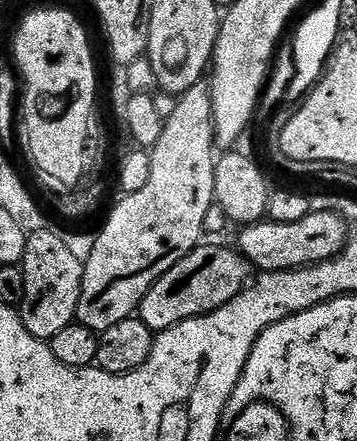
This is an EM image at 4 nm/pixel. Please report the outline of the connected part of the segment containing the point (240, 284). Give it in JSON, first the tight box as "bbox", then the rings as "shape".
{"bbox":[136,245,252,332],"shape":[[[199,245],[180,264],[176,264],[144,296],[136,314],[146,327],[161,332],[180,325],[189,318],[210,314],[216,308],[232,301],[239,292],[245,290],[252,278],[252,267],[237,249],[226,246]]]}

